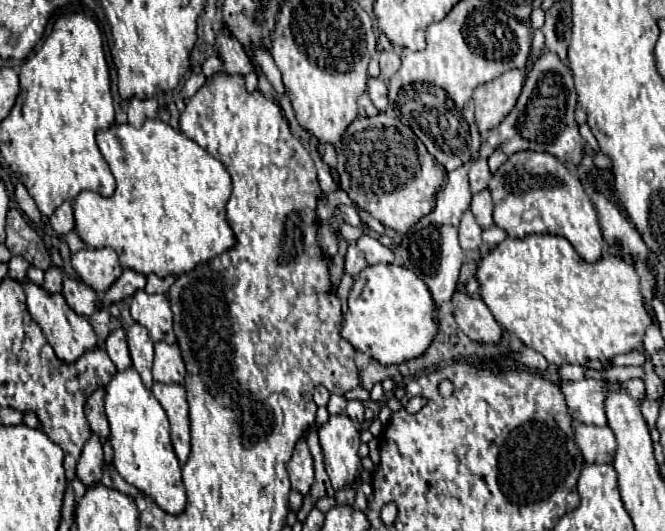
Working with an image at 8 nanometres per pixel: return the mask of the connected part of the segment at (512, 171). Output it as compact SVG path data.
M517 152L493 174L489 182L493 196L495 226L511 238L529 234L555 234L567 238L577 254L587 262L597 262L603 256L605 240L599 228L597 212L587 196L577 174L547 152Z

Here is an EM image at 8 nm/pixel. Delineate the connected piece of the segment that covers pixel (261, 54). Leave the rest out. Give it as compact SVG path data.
M257 48L253 50L253 60L257 62L257 66L263 70L263 74L267 76L267 80L273 84L273 88L277 90L277 94L283 94L283 82L281 82L281 72L273 62L273 56L267 52L267 48Z

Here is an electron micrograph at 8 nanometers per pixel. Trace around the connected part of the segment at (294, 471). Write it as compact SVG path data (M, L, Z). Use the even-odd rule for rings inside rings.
M303 438L295 444L293 456L287 464L287 472L289 472L291 488L299 490L305 496L315 480L315 474L313 474L313 456L311 456L309 446Z

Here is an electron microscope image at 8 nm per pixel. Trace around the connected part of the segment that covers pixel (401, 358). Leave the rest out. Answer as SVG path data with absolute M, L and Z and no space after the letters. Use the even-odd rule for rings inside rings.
M375 264L367 266L351 288L349 312L345 314L341 336L349 340L355 350L391 366L425 354L437 330L437 306L427 284L405 266Z

